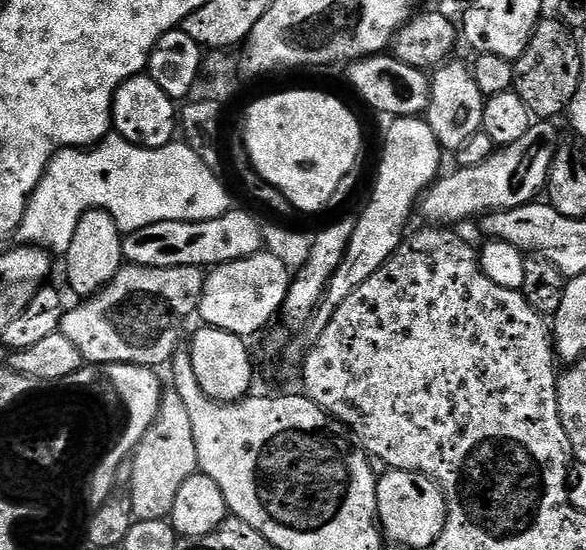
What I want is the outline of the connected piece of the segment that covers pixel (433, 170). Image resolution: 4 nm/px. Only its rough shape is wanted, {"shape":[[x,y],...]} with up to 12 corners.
{"shape":[[393,118],[372,196],[310,322],[390,261],[441,174],[427,118]]}

